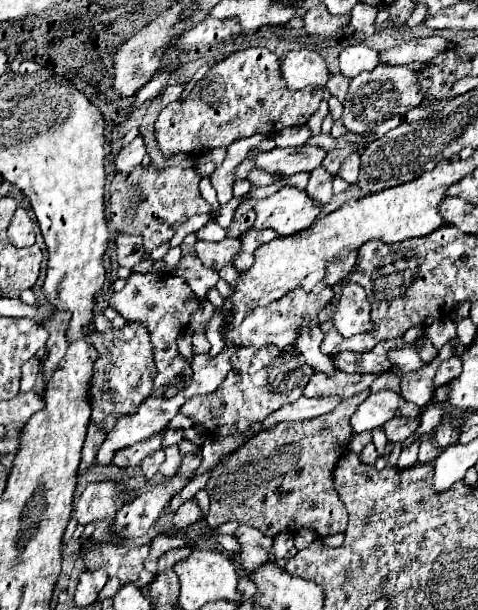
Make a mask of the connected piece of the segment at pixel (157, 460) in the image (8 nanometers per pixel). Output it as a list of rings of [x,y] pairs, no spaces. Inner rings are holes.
[[[160,449],[160,451],[156,451],[156,453],[152,453],[152,455],[148,455],[144,461],[142,461],[142,465],[140,465],[140,469],[142,469],[142,473],[150,479],[156,471],[158,471],[158,467],[162,465],[162,461],[164,461],[164,451]]]

